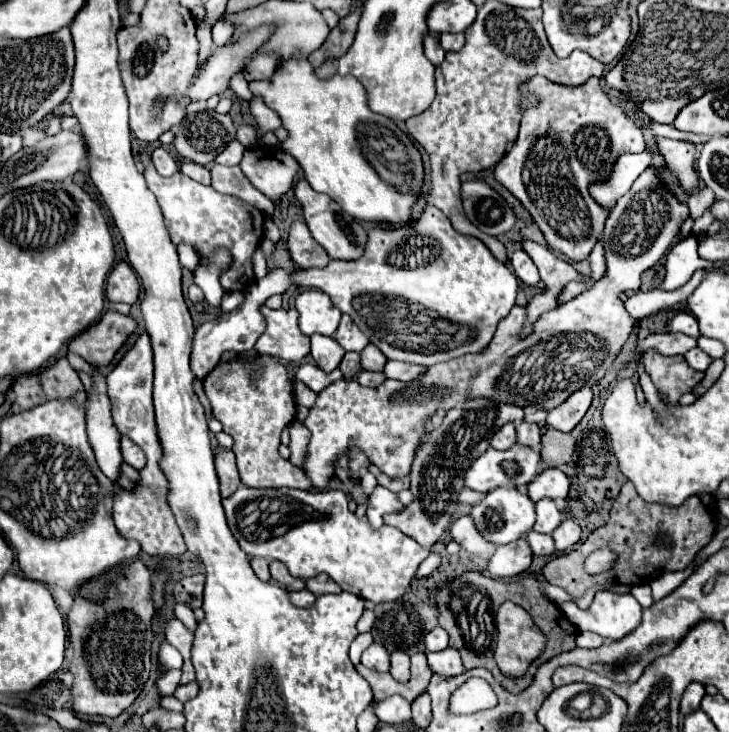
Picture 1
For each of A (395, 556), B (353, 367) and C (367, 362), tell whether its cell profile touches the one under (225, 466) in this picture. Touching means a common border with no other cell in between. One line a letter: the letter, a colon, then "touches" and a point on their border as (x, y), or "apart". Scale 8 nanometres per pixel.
A: touches (232, 493)
B: apart
C: apart

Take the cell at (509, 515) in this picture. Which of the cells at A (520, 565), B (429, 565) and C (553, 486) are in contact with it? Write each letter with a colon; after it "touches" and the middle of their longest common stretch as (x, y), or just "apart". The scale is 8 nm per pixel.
A: touches (510, 542)
B: apart
C: touches (530, 497)

